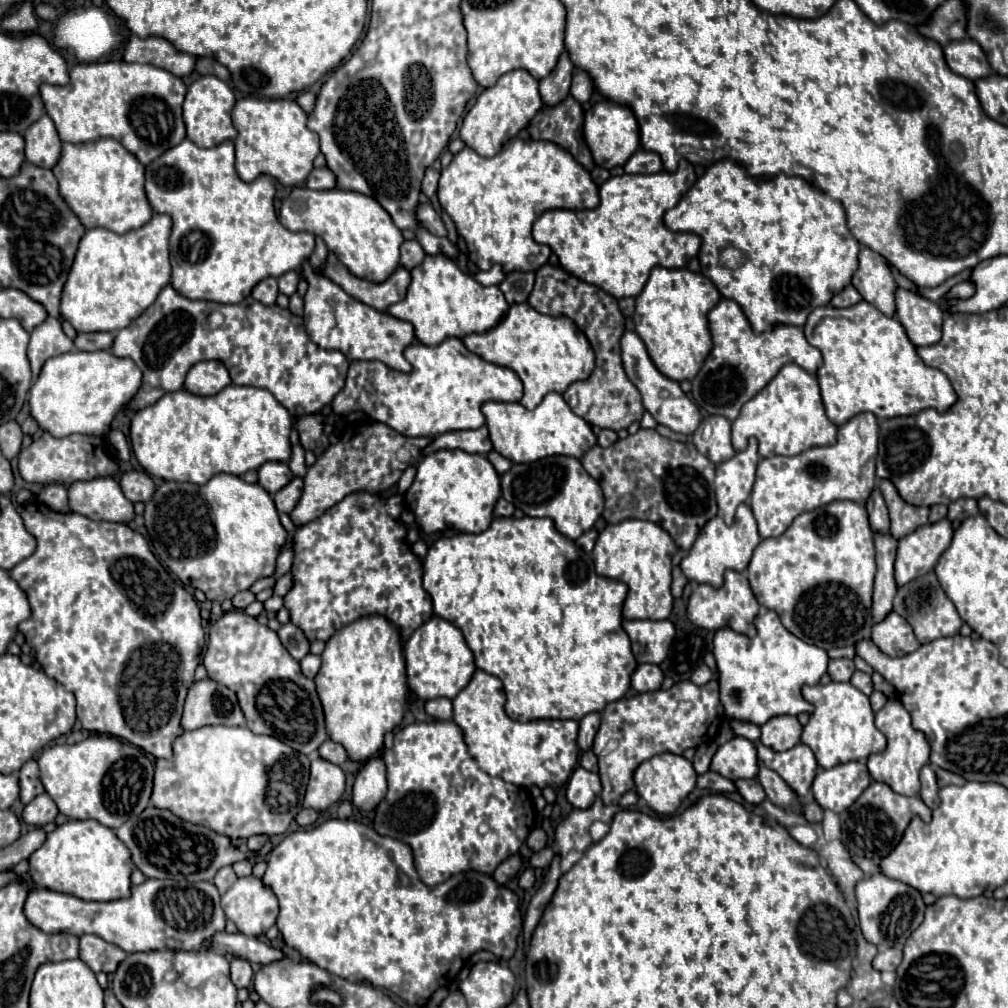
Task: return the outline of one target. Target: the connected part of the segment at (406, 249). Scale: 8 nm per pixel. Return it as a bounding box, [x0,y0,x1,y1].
[400,240,424,270]

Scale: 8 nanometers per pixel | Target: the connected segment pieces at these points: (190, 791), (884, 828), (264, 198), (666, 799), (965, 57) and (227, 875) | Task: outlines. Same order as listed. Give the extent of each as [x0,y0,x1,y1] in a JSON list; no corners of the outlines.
[[152,726,310,840],[840,782,932,862],[146,138,314,304],[634,754,696,814],[944,38,990,80],[214,866,238,894]]

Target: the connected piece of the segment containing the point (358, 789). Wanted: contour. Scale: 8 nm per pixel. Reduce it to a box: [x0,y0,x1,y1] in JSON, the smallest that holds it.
[352,756,386,810]

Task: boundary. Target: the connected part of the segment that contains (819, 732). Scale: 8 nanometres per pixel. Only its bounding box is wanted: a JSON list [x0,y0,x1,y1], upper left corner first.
[802,682,886,768]

